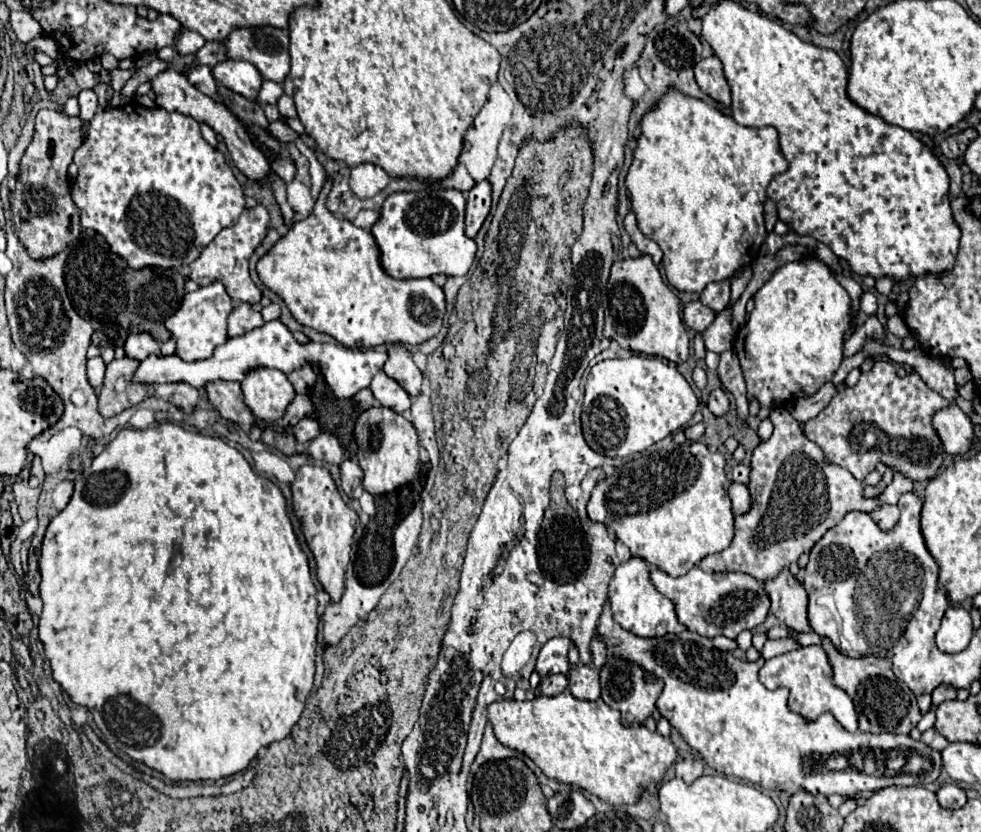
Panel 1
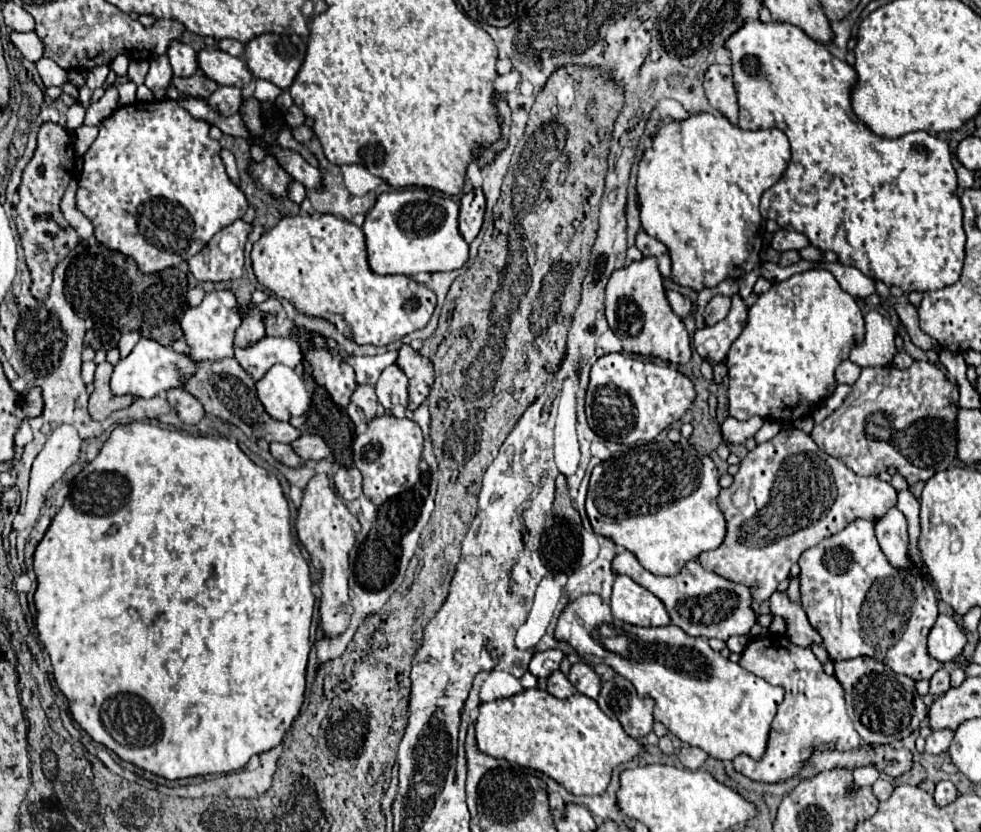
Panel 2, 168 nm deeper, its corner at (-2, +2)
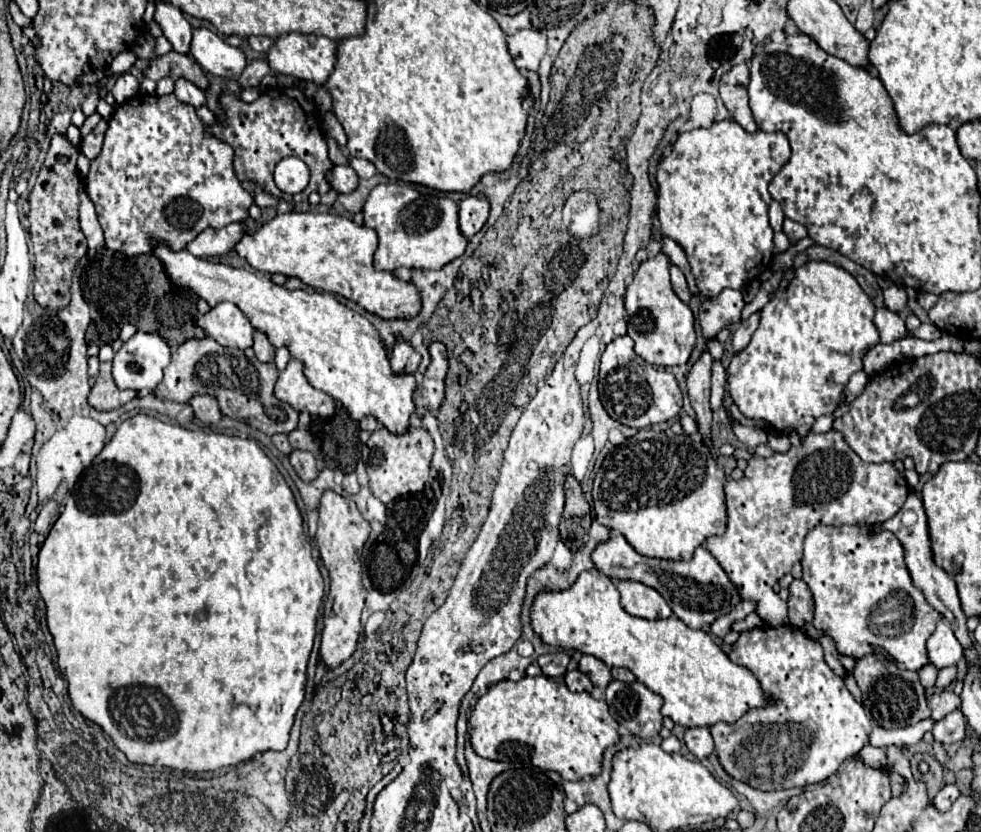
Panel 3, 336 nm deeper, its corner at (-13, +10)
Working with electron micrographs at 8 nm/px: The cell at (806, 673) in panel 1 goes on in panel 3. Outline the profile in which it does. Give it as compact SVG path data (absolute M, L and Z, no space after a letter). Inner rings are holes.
M799 627L751 629L741 633L733 647L731 661L751 669L777 703L767 709L751 709L733 725L717 723L709 729L721 765L729 775L761 791L803 787L827 779L845 759L855 757L869 745L873 727L863 705L823 661L823 647ZM781 725L793 727L791 739L789 735L785 739L785 751L779 751Z

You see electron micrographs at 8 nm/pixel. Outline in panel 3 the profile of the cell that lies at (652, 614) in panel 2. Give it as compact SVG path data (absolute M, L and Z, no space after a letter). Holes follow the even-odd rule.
M619 581L617 589L621 593L621 605L629 615L643 619L663 619L673 615L667 601L653 587L639 581Z

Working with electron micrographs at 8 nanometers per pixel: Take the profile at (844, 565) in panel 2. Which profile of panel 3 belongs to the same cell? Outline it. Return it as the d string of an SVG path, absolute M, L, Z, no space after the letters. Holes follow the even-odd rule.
M819 525L805 539L805 555L801 559L801 565L803 581L809 585L815 601L813 625L833 637L839 655L851 655L859 659L867 653L885 651L895 661L905 663L905 669L909 671L919 671L929 663L925 643L941 615L925 601L925 595L913 585L909 571L903 563L901 543L893 533L881 531L873 535L869 525Z

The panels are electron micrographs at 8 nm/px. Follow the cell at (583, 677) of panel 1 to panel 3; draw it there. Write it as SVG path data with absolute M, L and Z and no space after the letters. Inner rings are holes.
M583 655L581 657L579 671L583 671L591 679L591 683L595 687L601 687L601 689L605 689L609 685L609 681L613 679L611 677L611 669L601 659L597 659L593 655Z

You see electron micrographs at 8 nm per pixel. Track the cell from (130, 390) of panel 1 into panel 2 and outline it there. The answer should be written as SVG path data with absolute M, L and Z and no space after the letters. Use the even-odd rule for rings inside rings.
M108 361L100 363L96 367L96 375L94 375L94 391L88 399L88 413L92 419L96 421L104 421L110 413L128 407L134 397L130 395L122 395L122 397L114 397L110 393L110 373L112 373L112 365Z

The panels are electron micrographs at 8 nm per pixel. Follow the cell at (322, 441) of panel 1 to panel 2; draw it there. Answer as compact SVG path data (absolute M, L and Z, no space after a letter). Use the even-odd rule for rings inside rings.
M302 431L302 435L290 443L290 447L300 455L304 461L308 459L324 459L330 455L330 447L324 443L322 437L312 435L308 431Z

